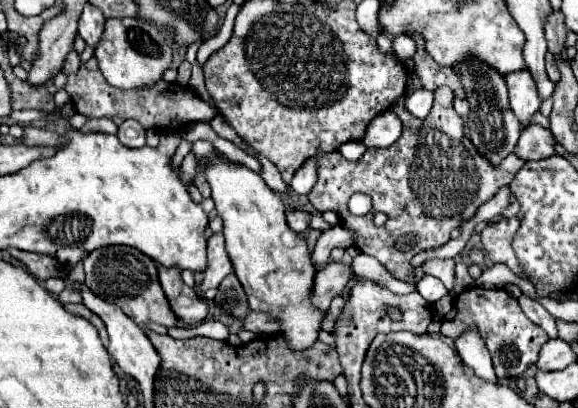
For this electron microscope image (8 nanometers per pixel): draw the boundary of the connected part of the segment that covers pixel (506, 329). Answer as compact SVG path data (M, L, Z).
M480 286L466 288L458 296L454 308L444 316L440 332L452 340L458 340L470 328L480 332L492 356L492 362L498 368L500 380L522 376L532 364L538 362L540 348L548 340L548 334L520 310L518 300L510 296L504 288L492 288L492 290L486 290Z

